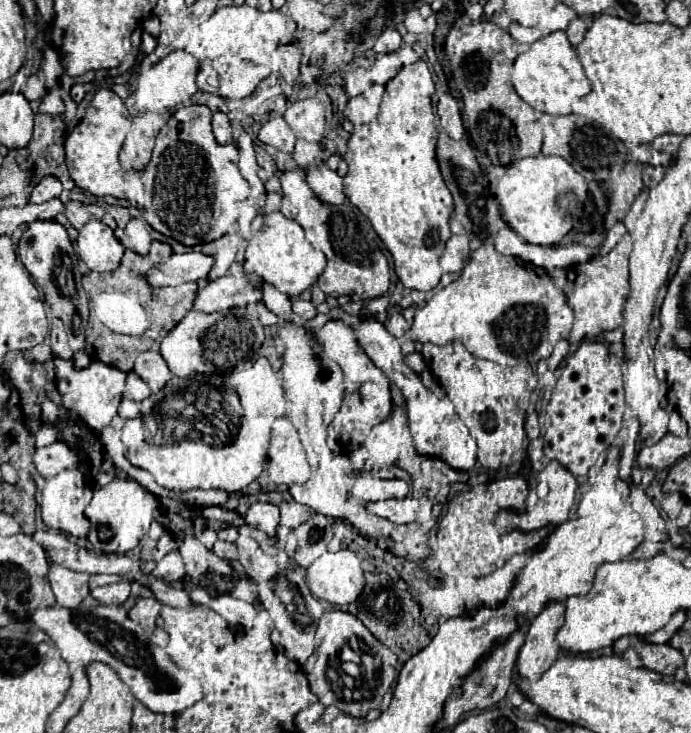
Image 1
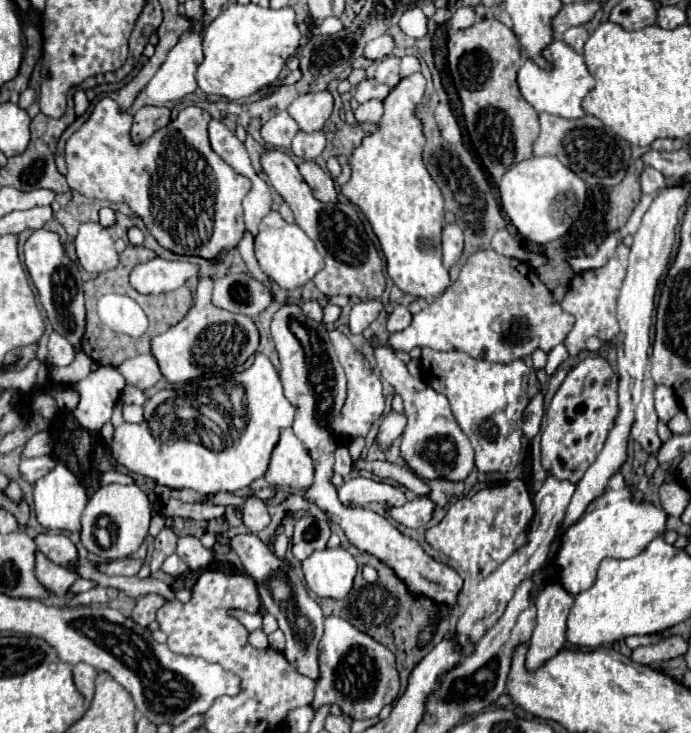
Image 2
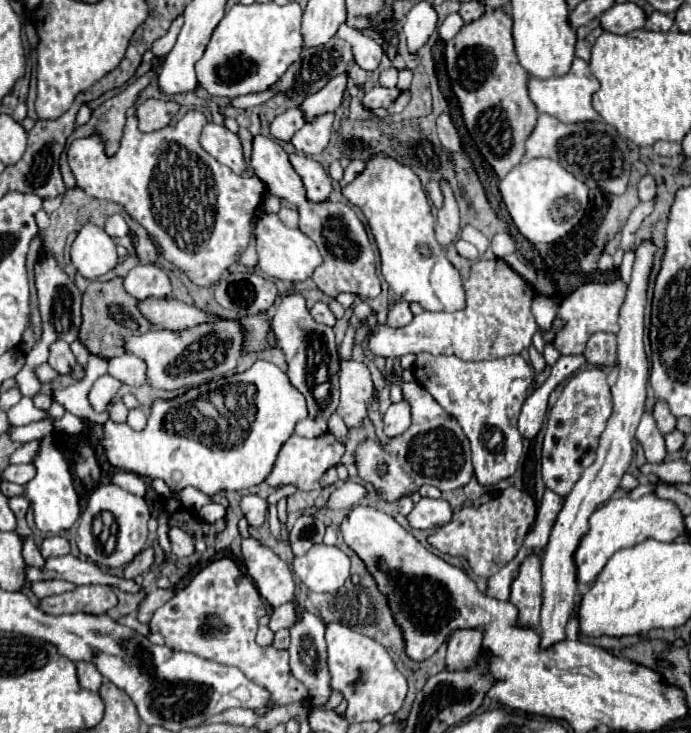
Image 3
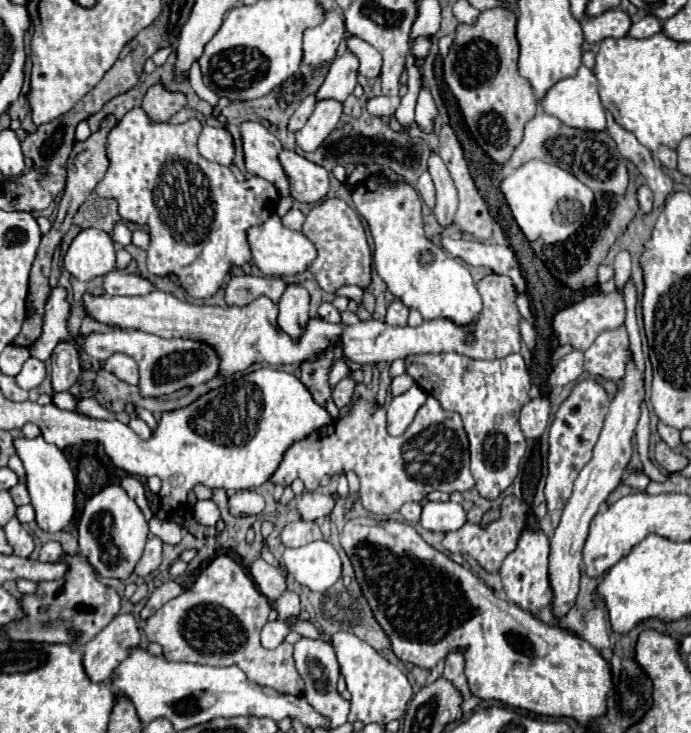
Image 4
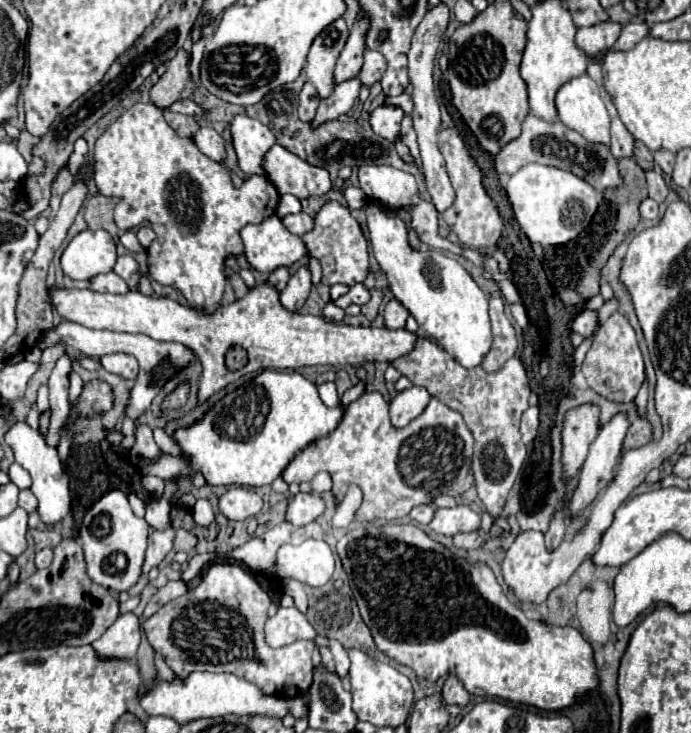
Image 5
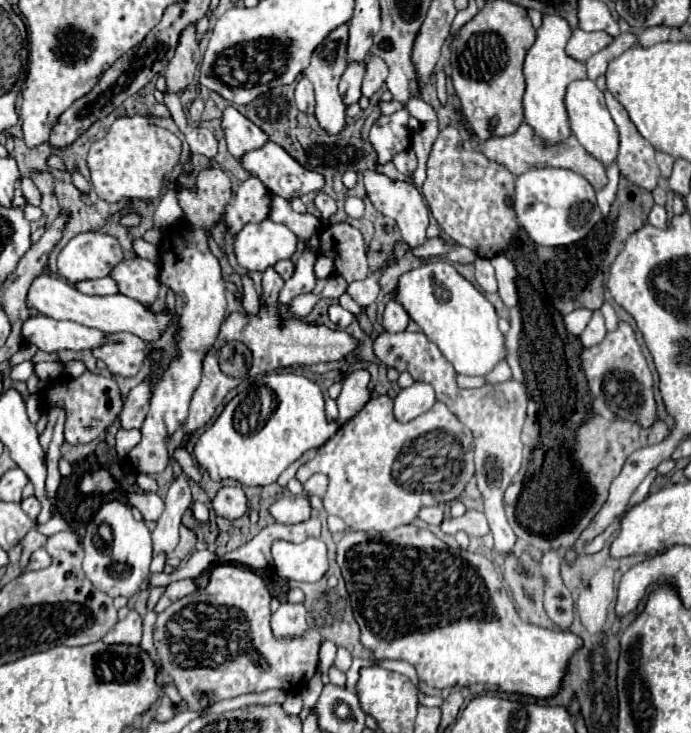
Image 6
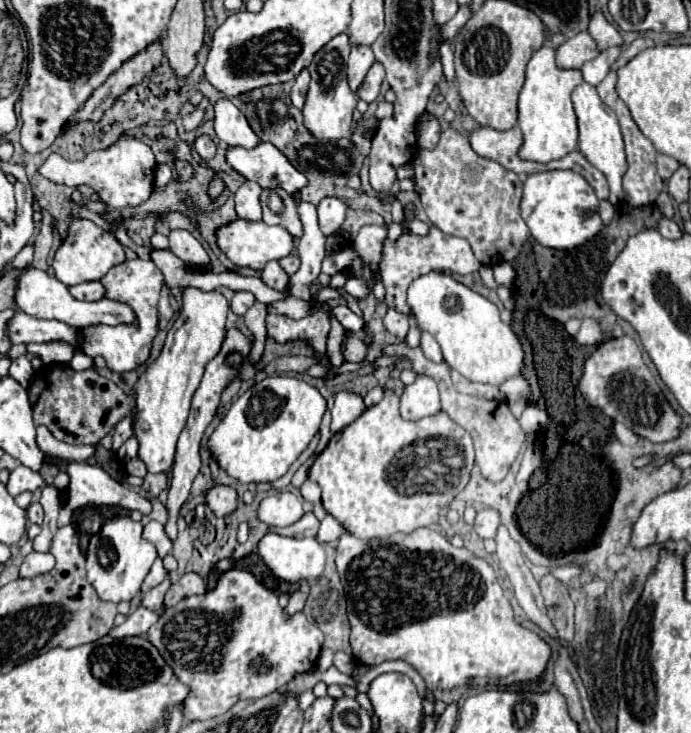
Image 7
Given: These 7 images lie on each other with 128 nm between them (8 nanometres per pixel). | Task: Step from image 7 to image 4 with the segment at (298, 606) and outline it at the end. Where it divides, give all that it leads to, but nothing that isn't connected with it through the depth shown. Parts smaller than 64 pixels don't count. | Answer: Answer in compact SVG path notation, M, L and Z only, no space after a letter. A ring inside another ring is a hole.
M274 620L274 622L268 622L264 628L262 628L262 646L264 648L276 648L284 636L288 634L288 626L280 620Z

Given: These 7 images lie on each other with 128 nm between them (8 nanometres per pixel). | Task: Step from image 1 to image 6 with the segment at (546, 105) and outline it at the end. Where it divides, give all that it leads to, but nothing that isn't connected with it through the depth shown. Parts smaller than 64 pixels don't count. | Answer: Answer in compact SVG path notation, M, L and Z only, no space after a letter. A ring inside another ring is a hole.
M588 78L574 80L568 84L566 90L566 112L572 134L580 140L580 144L596 156L604 166L610 166L610 162L618 156L618 130L616 124L610 118L610 112L604 102L604 94L596 88L596 84Z

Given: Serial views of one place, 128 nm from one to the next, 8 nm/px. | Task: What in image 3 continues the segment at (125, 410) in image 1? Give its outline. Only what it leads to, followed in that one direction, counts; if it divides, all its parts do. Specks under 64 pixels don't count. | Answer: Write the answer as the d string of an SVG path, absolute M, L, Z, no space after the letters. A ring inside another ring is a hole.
M130 410L127 417L129 426L137 431L141 431L147 424L147 416L137 410Z

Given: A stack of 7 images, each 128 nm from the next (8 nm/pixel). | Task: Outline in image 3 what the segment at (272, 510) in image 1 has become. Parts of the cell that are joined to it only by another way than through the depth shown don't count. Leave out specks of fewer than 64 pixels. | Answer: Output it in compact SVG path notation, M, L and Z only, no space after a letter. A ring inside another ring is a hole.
M246 494L240 502L240 508L252 528L260 528L264 524L264 516L268 510L268 502L264 498L254 496L254 494Z

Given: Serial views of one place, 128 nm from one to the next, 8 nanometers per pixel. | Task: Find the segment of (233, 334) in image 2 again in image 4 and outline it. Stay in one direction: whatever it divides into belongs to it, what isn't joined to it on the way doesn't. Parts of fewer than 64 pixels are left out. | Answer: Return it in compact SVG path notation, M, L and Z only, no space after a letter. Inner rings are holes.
M110 330L106 334L92 334L92 336L78 336L76 342L82 344L84 352L90 358L100 362L108 360L114 352L124 352L138 362L139 383L142 396L166 396L182 388L200 386L212 380L220 372L220 356L218 352L200 340L186 340L186 338L160 338L156 334L140 332L140 330Z

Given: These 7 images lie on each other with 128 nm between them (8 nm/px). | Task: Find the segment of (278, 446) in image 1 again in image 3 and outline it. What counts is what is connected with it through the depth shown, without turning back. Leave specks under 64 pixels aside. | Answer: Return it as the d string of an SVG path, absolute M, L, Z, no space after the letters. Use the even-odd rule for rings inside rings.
M292 434L284 446L280 448L278 452L278 458L276 458L276 464L270 472L270 476L266 478L266 482L272 486L272 488L280 488L280 486L286 486L286 484L292 484L296 486L298 490L318 490L320 488L320 478L322 474L330 468L330 466L336 466L340 462L344 454L344 446L332 436L332 434L324 434L320 438L302 438L298 434Z

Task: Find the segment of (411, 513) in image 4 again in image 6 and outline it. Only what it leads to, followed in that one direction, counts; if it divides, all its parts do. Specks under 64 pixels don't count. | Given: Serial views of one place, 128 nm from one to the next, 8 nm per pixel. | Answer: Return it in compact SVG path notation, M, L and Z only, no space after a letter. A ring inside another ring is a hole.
M430 506L430 508L422 508L418 518L426 524L440 524L444 518L444 510L440 506Z

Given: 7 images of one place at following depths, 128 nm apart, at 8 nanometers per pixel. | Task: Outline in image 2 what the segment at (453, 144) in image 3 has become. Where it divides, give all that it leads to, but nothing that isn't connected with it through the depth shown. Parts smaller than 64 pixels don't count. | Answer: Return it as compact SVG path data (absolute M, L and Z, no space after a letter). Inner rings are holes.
M440 102L436 112L436 122L438 122L438 128L444 136L444 140L448 140L450 144L458 144L458 142L463 141L462 132L460 132L460 126L456 122L455 114L452 114L452 108L448 102Z

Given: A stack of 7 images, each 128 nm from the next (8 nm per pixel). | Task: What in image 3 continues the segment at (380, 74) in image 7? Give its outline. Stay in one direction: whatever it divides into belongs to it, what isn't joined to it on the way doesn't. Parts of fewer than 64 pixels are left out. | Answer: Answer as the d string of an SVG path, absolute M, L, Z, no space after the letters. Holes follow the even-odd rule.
M340 24L336 36L344 38L344 40L348 40L352 44L354 60L356 60L358 66L362 66L364 70L376 70L378 68L378 64L380 64L380 60L384 56L384 50L376 40L364 36L362 32L358 32L358 30L354 30L354 28L346 26L346 24Z

